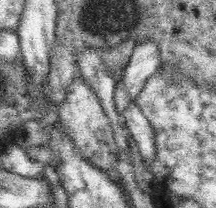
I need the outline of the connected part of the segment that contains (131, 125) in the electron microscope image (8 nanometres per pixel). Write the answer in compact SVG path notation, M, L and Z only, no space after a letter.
M129 103L123 113L126 127L131 136L137 142L141 159L149 167L155 159L157 148L155 147L155 134L151 123L141 112L141 107L135 103Z

